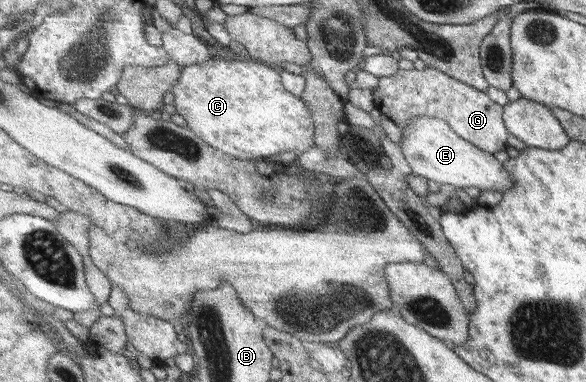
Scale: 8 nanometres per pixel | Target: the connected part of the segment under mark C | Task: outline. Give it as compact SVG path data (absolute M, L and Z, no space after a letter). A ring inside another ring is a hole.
M214 55L204 64L195 64L182 70L181 79L172 89L174 107L196 136L203 138L220 152L241 160L256 160L298 151L307 152L316 144L316 126L310 108L303 99L287 91L281 70L255 60L223 59Z

